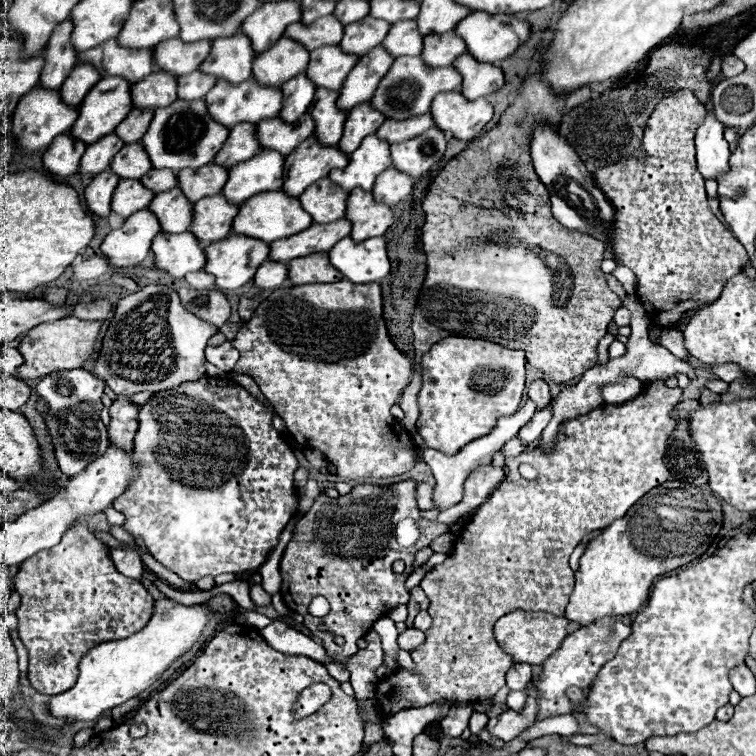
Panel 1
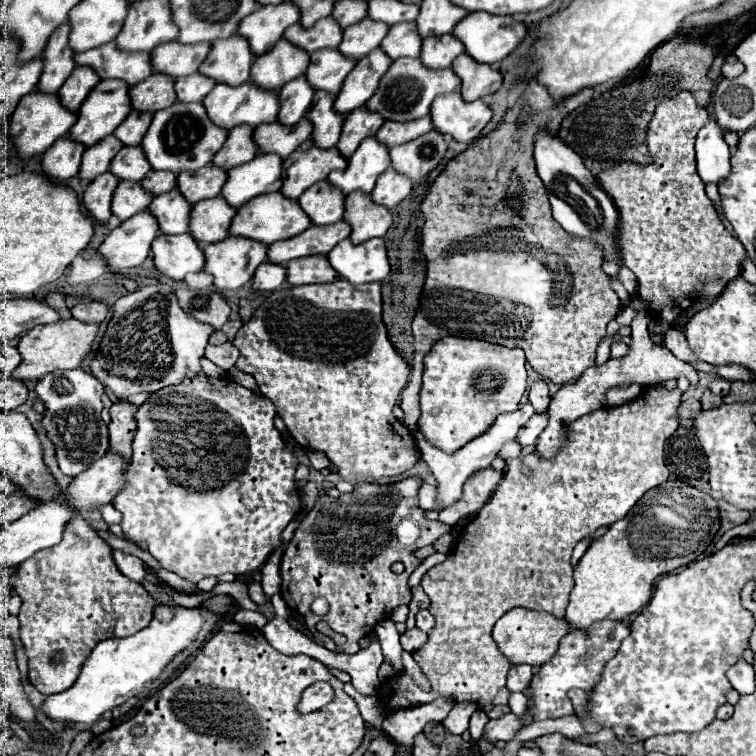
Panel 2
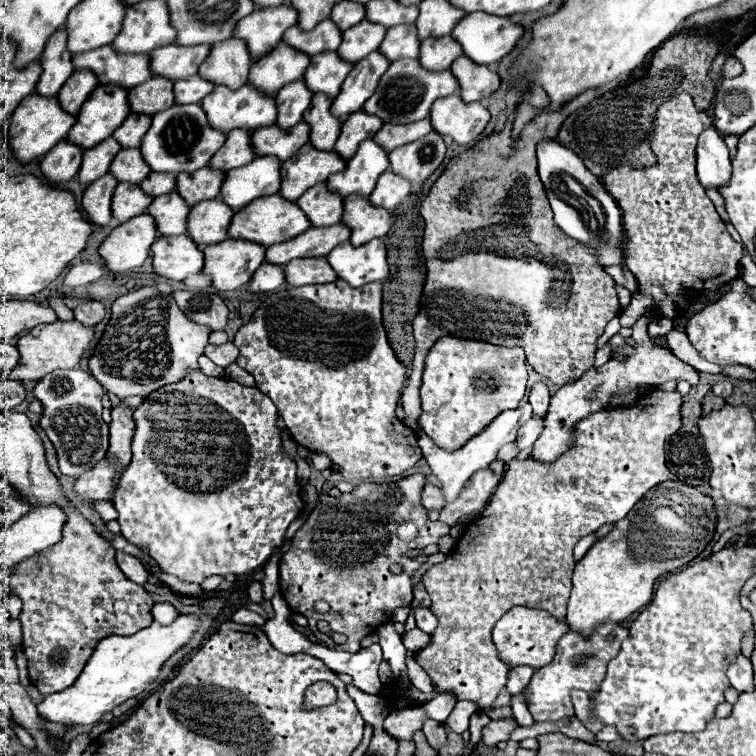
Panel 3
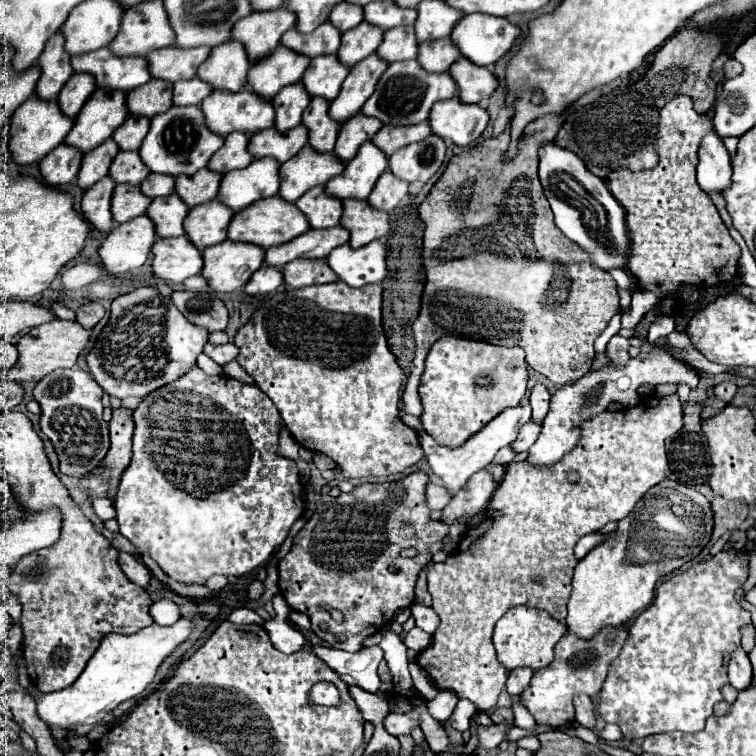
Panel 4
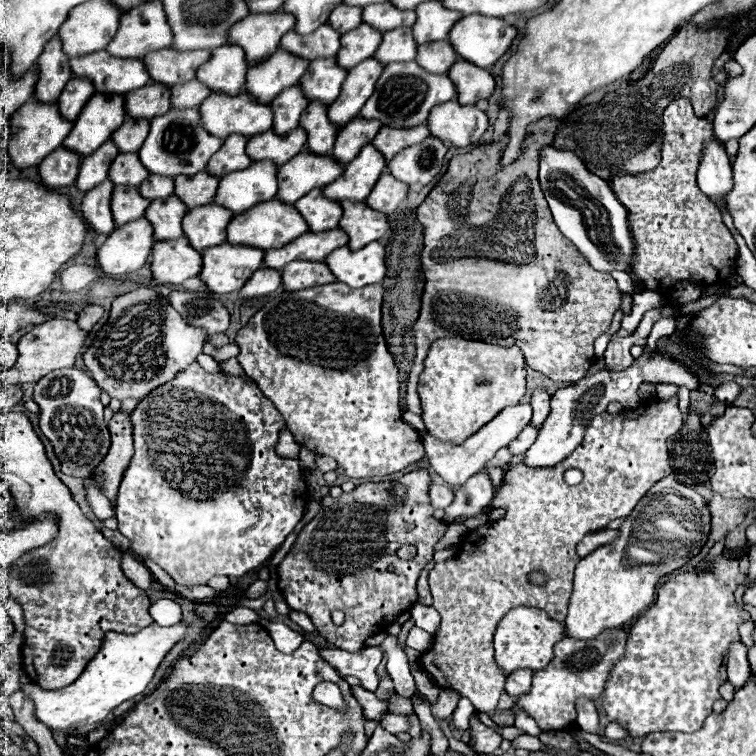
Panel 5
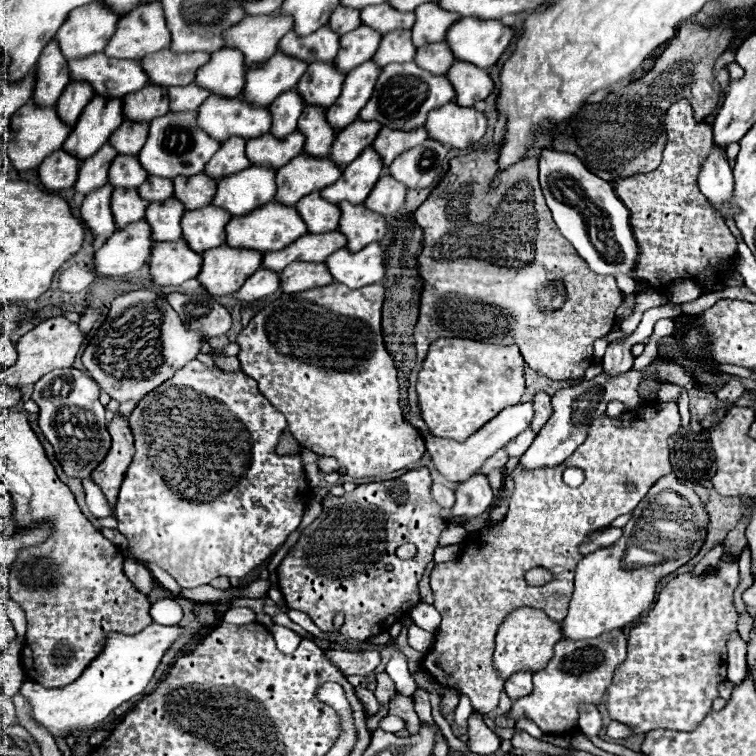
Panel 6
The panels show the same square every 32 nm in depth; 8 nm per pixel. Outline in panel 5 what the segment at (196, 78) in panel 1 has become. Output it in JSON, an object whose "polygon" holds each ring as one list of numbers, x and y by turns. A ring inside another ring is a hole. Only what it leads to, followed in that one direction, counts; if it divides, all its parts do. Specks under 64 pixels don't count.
{"polygon":[[192,80,188,82,188,86,172,86,170,88,172,96,172,108,174,110,184,110,184,108,198,108,212,92,204,90,204,86,200,86,200,82]]}

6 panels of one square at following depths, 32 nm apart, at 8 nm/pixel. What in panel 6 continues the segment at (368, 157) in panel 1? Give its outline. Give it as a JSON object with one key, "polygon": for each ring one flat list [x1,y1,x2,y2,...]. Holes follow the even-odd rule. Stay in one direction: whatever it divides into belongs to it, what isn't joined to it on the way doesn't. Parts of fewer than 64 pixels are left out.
{"polygon":[[372,148,364,150,364,154,360,154,360,158,352,162,352,166,346,166,342,170,342,176,340,180,336,180,336,184,320,190,320,196,330,204,340,204,342,200,362,204,372,192,380,174,382,174,382,162,378,154]]}

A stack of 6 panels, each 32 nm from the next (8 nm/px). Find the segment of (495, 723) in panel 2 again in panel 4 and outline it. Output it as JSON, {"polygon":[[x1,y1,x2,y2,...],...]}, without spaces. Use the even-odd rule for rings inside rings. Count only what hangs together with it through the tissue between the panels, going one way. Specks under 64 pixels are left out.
{"polygon":[[492,724,492,726,478,726,478,748,482,750,494,750,500,742,506,740,504,732,512,728,510,724]]}

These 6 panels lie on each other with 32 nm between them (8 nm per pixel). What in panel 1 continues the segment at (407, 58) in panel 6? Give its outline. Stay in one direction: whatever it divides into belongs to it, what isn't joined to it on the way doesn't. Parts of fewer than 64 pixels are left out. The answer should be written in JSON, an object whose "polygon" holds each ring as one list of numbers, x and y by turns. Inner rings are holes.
{"polygon":[[396,22,384,38,382,46,390,56,420,56,422,54,422,38,416,30,416,22]]}

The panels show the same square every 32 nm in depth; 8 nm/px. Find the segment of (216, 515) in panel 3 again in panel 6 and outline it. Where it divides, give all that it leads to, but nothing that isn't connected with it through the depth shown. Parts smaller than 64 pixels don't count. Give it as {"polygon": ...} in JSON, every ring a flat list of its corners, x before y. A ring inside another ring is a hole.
{"polygon":[[200,360,188,362,184,368,180,368,168,382,146,394,134,408,134,412,128,418,130,430,134,434,134,460,124,476,118,504,116,504,116,520,118,530,128,538,128,552,138,562,152,562,158,564,164,572,168,572,182,588,196,588,202,584,212,582,218,576,228,578,246,578,256,566,260,566,266,558,270,558,278,546,286,542,286,538,300,526,304,504,308,500,308,480,304,474,304,464,300,452,292,456,280,456,276,454,276,446,282,438,282,434,288,430,284,414,280,414,260,392,256,380,246,376,244,372,224,372,220,368,206,368]]}

